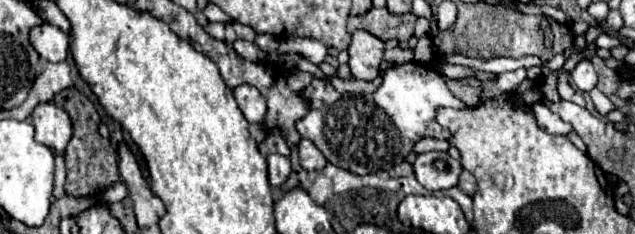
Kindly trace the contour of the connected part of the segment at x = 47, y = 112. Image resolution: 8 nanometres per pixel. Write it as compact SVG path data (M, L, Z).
M44 102L34 108L32 122L36 126L36 140L46 144L52 152L64 154L72 138L70 116L54 102Z

